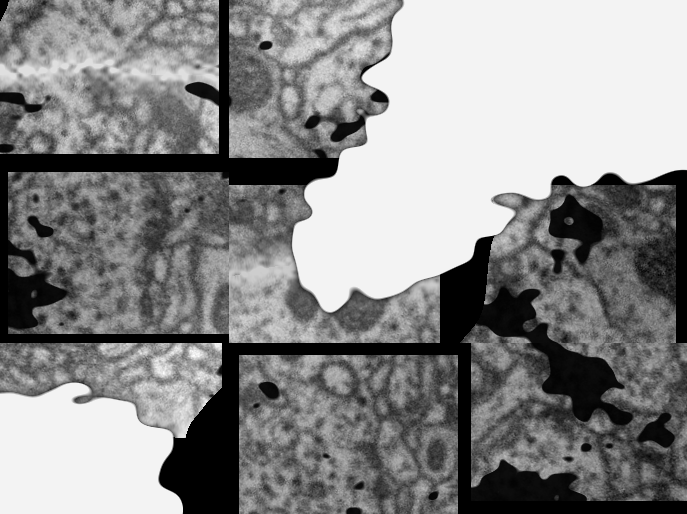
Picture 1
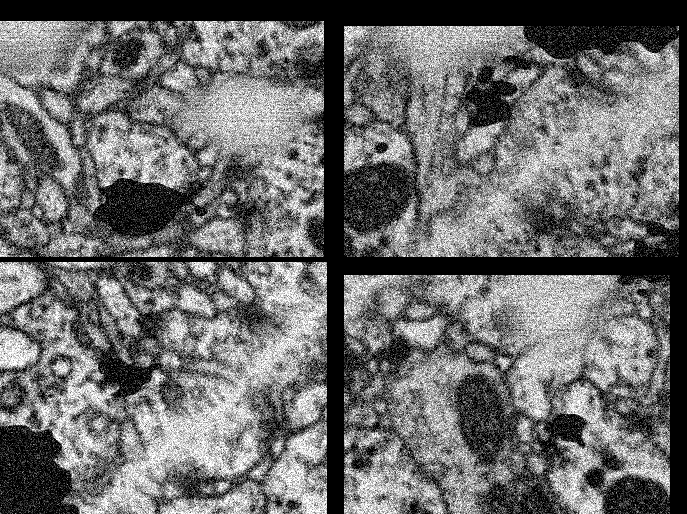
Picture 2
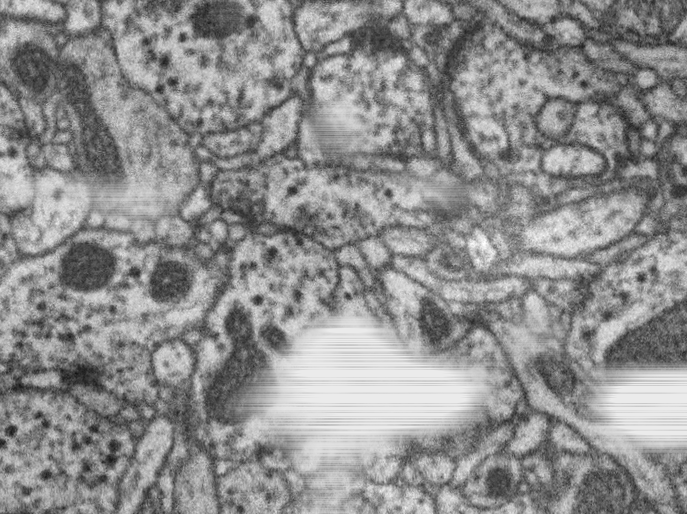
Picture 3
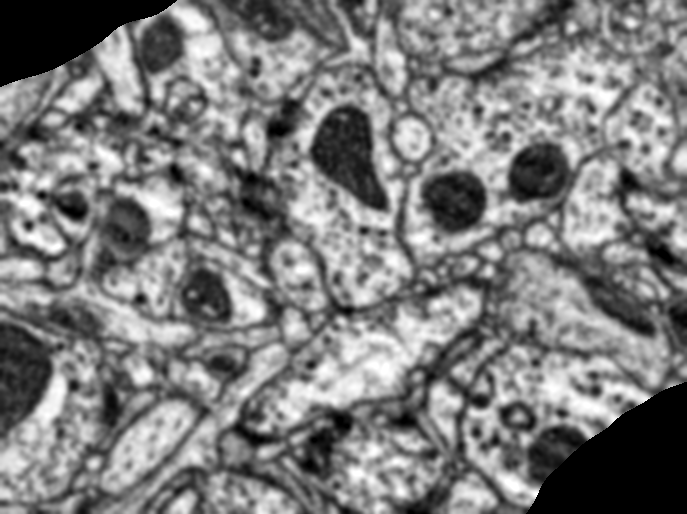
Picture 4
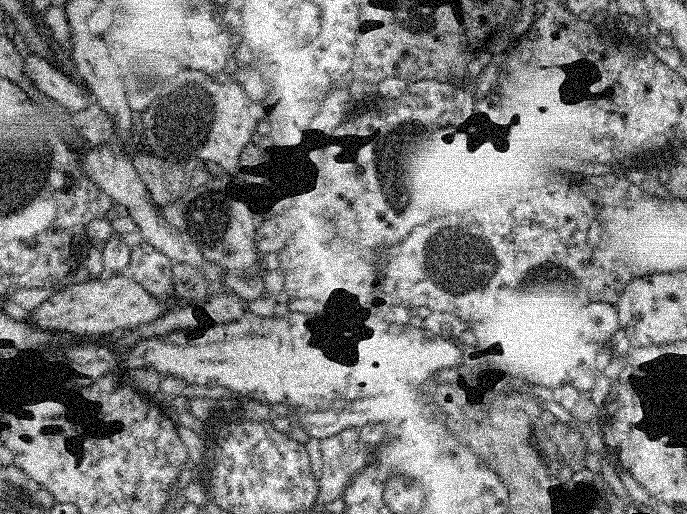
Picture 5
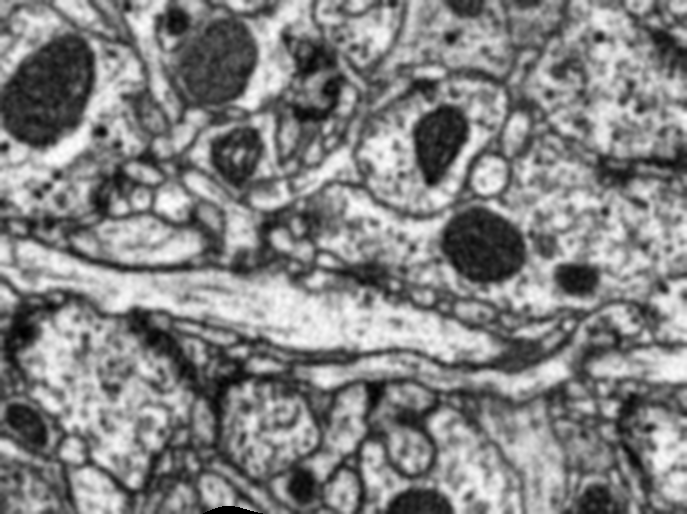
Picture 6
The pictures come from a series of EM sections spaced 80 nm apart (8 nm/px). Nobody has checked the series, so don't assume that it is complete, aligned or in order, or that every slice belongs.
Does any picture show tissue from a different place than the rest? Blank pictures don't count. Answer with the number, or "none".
none

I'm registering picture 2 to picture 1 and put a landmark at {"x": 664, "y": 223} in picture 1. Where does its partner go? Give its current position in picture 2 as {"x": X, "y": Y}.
{"x": 523, "y": 446}

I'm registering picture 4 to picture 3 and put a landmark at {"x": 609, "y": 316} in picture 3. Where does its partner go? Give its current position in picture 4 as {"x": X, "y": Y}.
{"x": 65, "y": 398}

